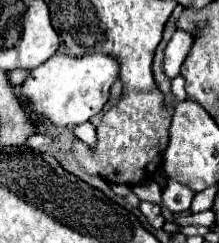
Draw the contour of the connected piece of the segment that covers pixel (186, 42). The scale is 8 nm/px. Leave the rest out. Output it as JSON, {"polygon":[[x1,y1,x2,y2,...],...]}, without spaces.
{"polygon":[[176,30,174,36,170,38,170,42,166,44,164,48,164,60,162,60,162,70,164,74,172,80,180,74,180,66,190,50,194,42,194,36,190,32,184,32,184,30]]}

